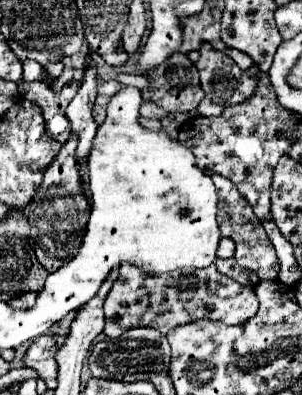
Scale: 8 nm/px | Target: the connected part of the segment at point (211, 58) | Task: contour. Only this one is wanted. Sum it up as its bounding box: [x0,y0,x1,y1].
[197,42,259,106]

